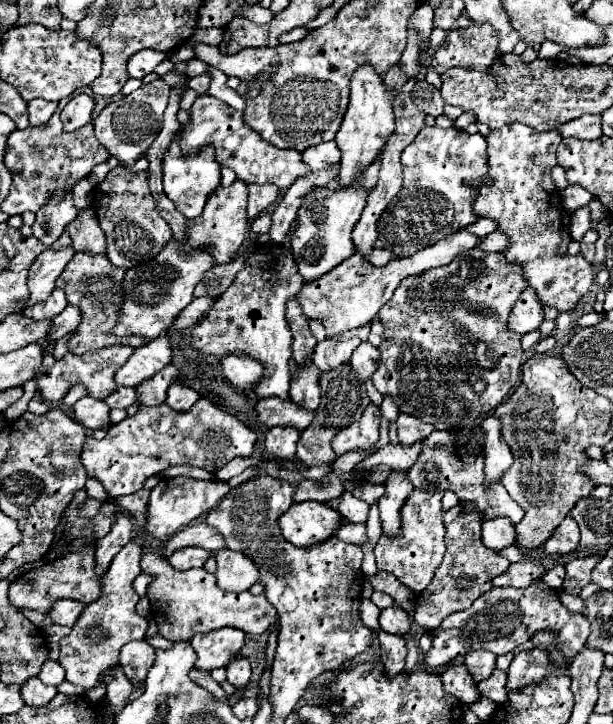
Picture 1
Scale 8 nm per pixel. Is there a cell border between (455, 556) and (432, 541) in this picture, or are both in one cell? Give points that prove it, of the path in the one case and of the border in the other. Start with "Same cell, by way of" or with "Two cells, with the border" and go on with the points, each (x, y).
Two cells, with the border (415, 596), (425, 591), (425, 588), (427, 588), (435, 575), (435, 570), (439, 568), (443, 561), (446, 552), (444, 511)

